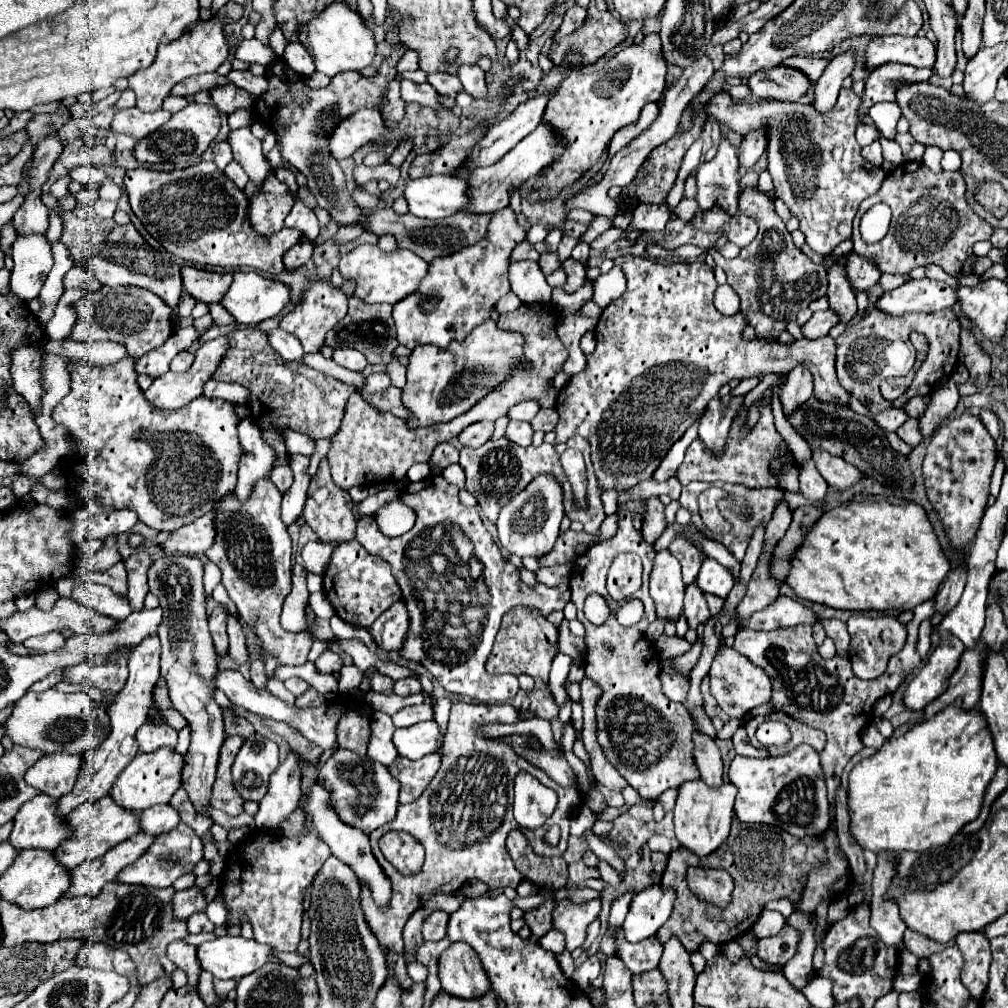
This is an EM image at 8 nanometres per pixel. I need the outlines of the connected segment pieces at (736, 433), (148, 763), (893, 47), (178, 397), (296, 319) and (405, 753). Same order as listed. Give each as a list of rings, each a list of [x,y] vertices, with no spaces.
[[[759,402],[761,404],[761,416],[755,424],[755,428],[749,430],[749,434],[741,434],[741,426],[747,422],[747,408],[741,406],[735,420],[733,420],[733,426],[729,430],[729,438],[725,442],[725,448],[723,448],[723,454],[717,456],[713,454],[711,450],[707,450],[703,446],[703,442],[699,442],[699,438],[695,442],[691,442],[691,446],[687,448],[687,454],[685,454],[685,460],[683,464],[679,466],[679,470],[675,472],[675,478],[687,486],[689,482],[693,480],[699,480],[699,482],[717,482],[717,480],[723,480],[723,482],[733,482],[733,484],[743,484],[747,488],[765,488],[765,486],[781,486],[783,490],[789,490],[789,492],[797,492],[799,490],[799,480],[797,480],[797,470],[795,470],[795,460],[791,458],[791,464],[783,470],[781,476],[771,476],[769,474],[769,460],[775,456],[775,450],[777,450],[777,444],[781,438],[781,434],[775,430],[773,426],[773,414],[771,414],[771,406],[767,402]]]
[[[161,748],[149,754],[137,754],[131,764],[119,774],[115,786],[111,786],[109,796],[117,806],[127,810],[145,810],[155,804],[167,804],[177,788],[181,788],[181,770],[185,760],[171,748]]]
[[[881,36],[867,44],[863,52],[865,68],[873,70],[887,62],[901,62],[919,68],[933,68],[935,46],[927,38],[919,36]]]
[[[221,336],[221,338],[215,338],[211,342],[205,342],[197,352],[195,352],[195,362],[193,366],[185,372],[185,374],[175,374],[175,372],[167,372],[163,376],[159,376],[157,380],[153,380],[153,384],[143,392],[147,402],[153,406],[153,408],[159,408],[159,410],[179,410],[185,406],[185,402],[191,402],[195,400],[197,396],[201,396],[203,392],[203,384],[213,376],[215,368],[219,366],[223,354],[227,352],[227,338]]]
[[[317,278],[311,284],[307,284],[307,288],[301,294],[301,302],[289,314],[285,314],[281,318],[279,326],[283,330],[295,334],[301,340],[305,352],[319,352],[323,346],[325,334],[337,322],[341,322],[345,318],[345,314],[347,314],[347,296],[339,288],[333,288],[329,278]]]
[[[427,720],[415,726],[397,728],[393,734],[393,744],[397,748],[397,756],[419,760],[425,754],[431,754],[437,750],[437,736],[439,736],[437,722]]]

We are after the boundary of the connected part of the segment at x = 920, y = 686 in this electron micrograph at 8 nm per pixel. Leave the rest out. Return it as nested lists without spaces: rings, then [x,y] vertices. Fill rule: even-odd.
[[[955,636],[943,638],[939,646],[927,656],[923,668],[911,676],[903,694],[903,706],[917,712],[939,698],[947,690],[949,678],[955,672],[963,650],[963,642],[959,642]]]

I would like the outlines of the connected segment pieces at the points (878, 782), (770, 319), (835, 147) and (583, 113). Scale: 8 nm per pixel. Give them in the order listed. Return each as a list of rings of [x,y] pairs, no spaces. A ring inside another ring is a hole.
[[[951,704],[947,706],[943,712],[939,712],[937,716],[923,720],[921,724],[909,728],[903,736],[897,738],[889,738],[885,740],[885,744],[879,748],[879,752],[875,752],[869,758],[863,758],[849,774],[849,782],[847,782],[847,810],[849,810],[849,834],[855,838],[855,844],[861,846],[863,850],[871,850],[871,852],[905,852],[905,850],[913,850],[913,852],[921,852],[933,846],[943,846],[947,844],[967,822],[975,820],[981,812],[981,802],[983,802],[983,794],[985,788],[989,786],[993,774],[997,770],[997,754],[993,748],[993,738],[991,732],[987,728],[987,720],[981,712],[977,710],[961,710],[961,706]]]
[[[745,188],[741,194],[741,210],[759,222],[757,238],[741,250],[733,260],[715,260],[719,268],[727,274],[727,284],[741,298],[741,312],[747,316],[749,324],[755,328],[759,338],[773,336],[785,330],[787,322],[797,316],[801,306],[827,292],[827,272],[821,264],[811,262],[791,240],[785,222],[775,214],[773,200],[755,188]]]
[[[849,88],[841,90],[835,108],[827,114],[817,114],[807,104],[797,102],[767,102],[767,104],[735,104],[727,90],[711,98],[707,114],[715,116],[727,128],[747,134],[759,126],[767,126],[771,140],[771,122],[789,122],[791,130],[769,142],[767,156],[775,196],[781,198],[793,216],[799,218],[799,230],[805,234],[809,248],[821,256],[831,254],[833,248],[851,238],[851,222],[859,204],[875,194],[885,178],[881,168],[871,166],[859,154],[861,146],[855,140],[855,128],[859,124],[859,96]]]
[[[647,34],[641,44],[623,48],[607,62],[607,68],[599,72],[583,74],[573,70],[569,78],[563,80],[559,94],[549,100],[543,114],[543,122],[555,130],[557,138],[565,146],[565,152],[543,168],[539,180],[527,190],[527,200],[531,204],[553,200],[561,194],[561,190],[573,186],[603,156],[615,132],[635,124],[641,108],[647,102],[657,102],[659,96],[663,96],[665,70],[659,34]]]

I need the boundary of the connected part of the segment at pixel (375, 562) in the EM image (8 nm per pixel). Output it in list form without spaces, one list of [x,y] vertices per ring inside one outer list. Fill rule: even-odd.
[[[357,540],[343,542],[323,574],[323,590],[331,600],[337,616],[353,626],[369,628],[379,614],[383,614],[395,600],[401,598],[401,590],[391,574],[391,566],[383,558],[375,558],[363,552]]]

